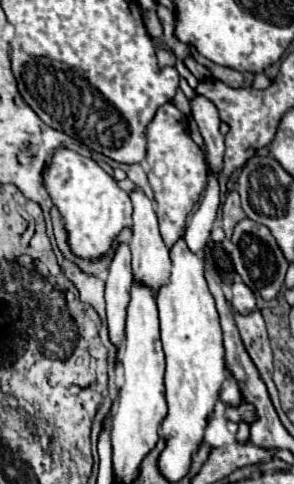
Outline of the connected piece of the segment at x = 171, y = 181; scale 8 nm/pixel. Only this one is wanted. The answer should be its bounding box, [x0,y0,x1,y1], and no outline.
[145,103,207,247]

